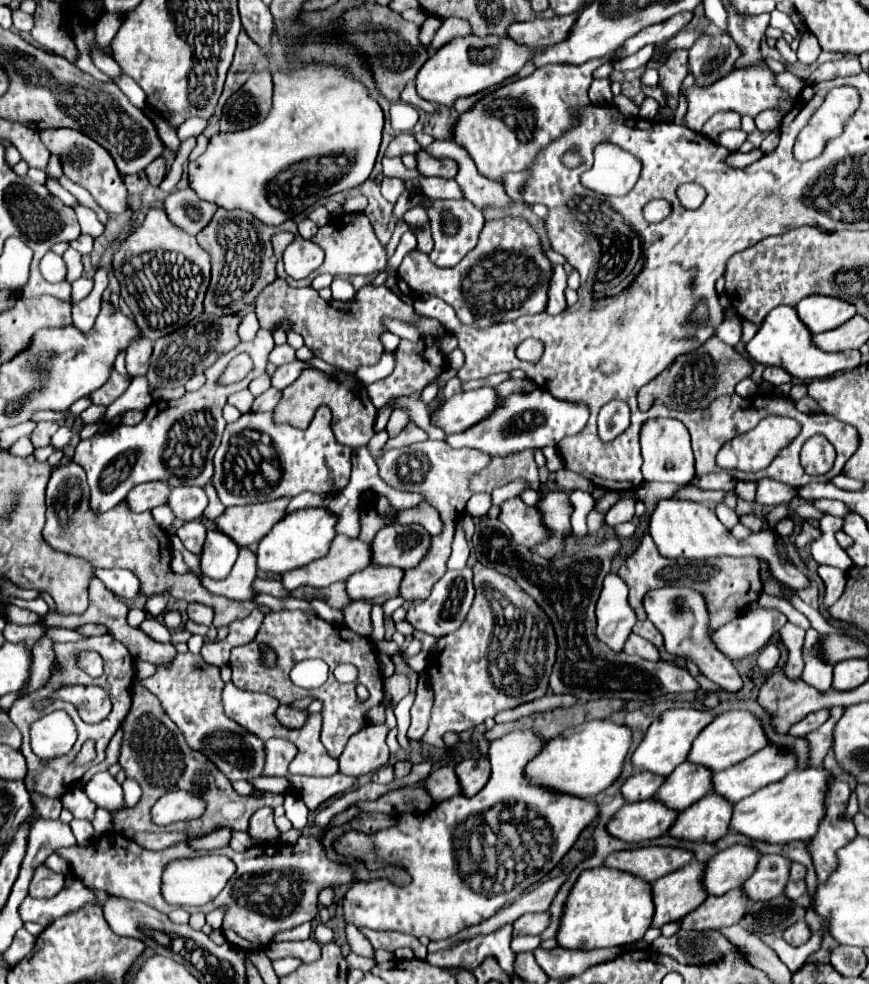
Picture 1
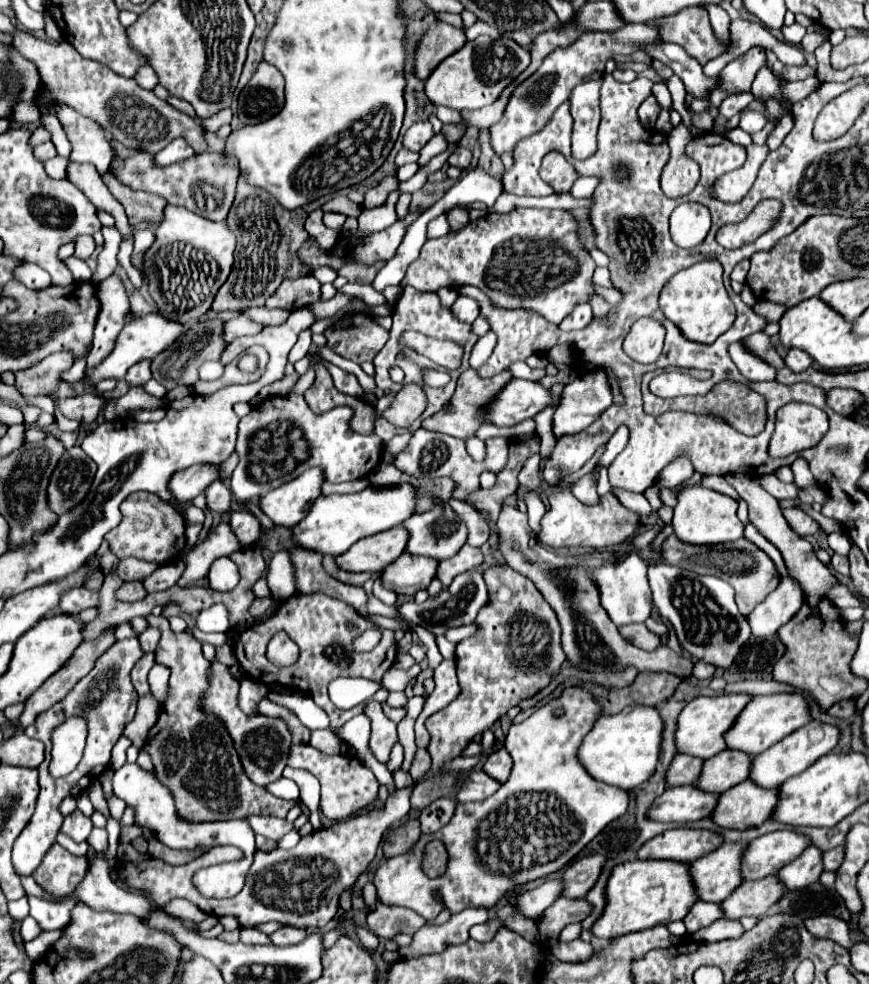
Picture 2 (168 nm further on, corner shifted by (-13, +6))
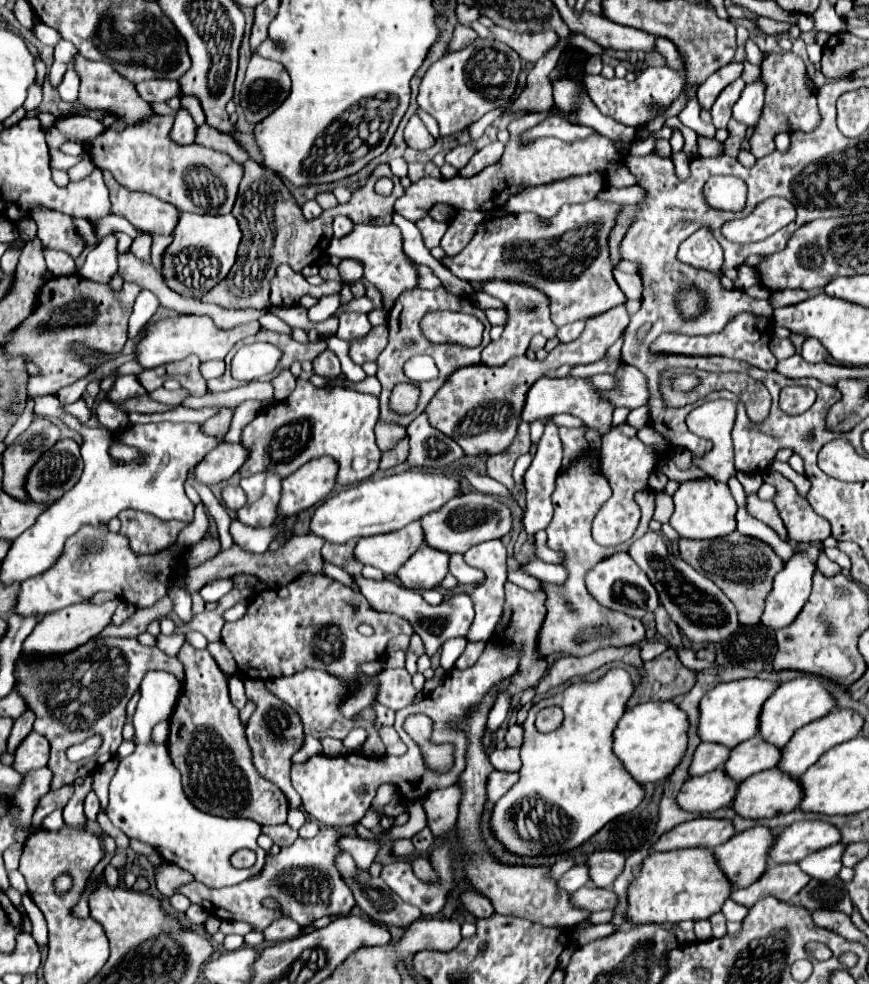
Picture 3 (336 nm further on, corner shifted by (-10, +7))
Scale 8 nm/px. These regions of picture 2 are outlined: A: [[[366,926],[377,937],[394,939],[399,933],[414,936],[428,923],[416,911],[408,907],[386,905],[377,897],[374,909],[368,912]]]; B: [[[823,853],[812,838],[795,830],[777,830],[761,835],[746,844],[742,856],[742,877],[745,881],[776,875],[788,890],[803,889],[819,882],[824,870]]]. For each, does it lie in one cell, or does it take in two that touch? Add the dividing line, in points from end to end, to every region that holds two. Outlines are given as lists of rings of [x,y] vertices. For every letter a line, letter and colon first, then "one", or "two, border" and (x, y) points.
A: one
B: two, border (812, 844), (797, 858), (785, 864), (778, 871), (778, 874)

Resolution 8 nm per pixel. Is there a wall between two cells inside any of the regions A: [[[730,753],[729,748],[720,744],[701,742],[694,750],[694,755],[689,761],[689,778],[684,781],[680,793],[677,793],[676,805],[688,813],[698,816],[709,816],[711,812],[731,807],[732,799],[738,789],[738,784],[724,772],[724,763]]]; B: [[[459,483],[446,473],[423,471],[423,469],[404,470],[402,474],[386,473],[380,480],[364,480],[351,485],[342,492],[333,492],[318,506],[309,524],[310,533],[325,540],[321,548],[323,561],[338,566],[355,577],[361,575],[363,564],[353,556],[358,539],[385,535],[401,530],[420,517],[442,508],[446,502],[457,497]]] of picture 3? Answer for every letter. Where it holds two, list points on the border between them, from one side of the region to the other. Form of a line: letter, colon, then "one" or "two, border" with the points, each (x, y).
A: two, border (722, 768), (718, 767), (701, 775), (689, 777)
B: two, border (357, 539), (352, 538), (342, 544), (325, 543)

